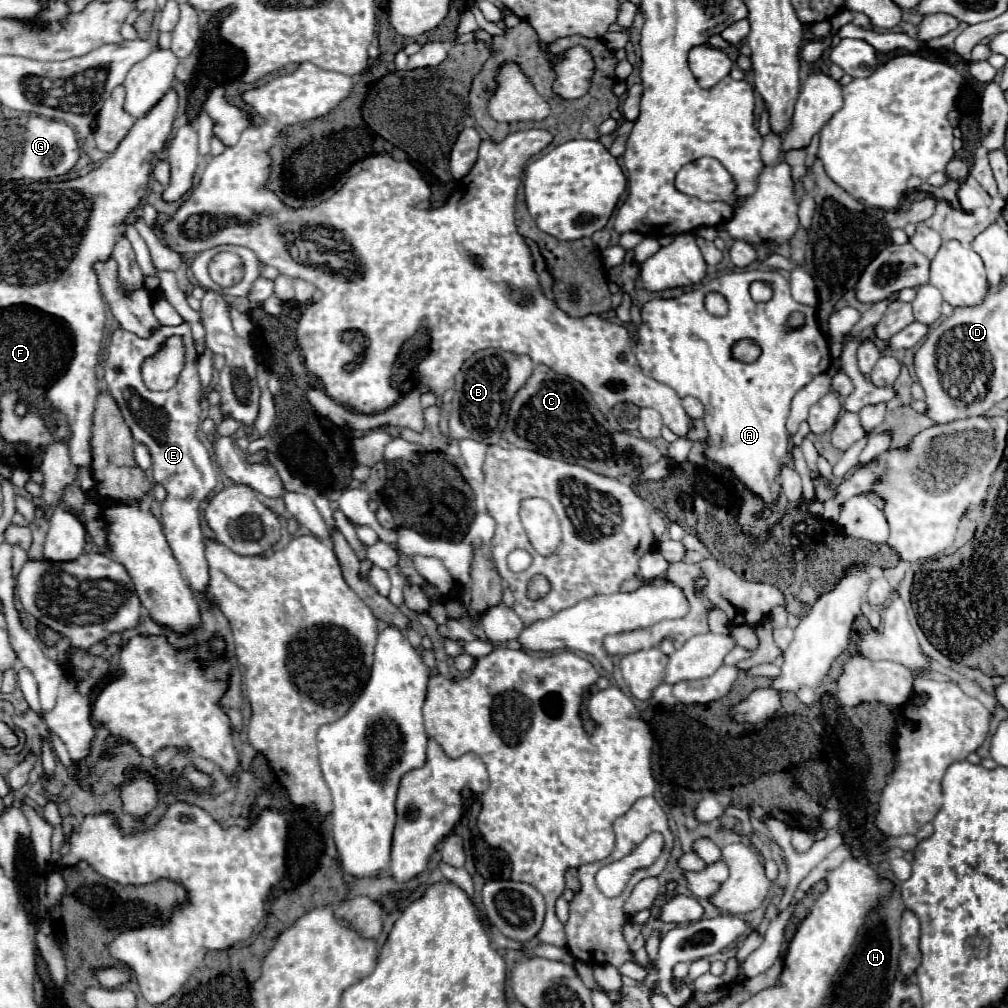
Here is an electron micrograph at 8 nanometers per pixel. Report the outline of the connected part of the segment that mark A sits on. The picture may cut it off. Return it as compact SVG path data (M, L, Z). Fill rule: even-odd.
M763 271L727 273L727 275L721 275L721 277L715 277L715 279L711 279L711 281L703 283L703 285L695 287L693 291L687 291L687 293L683 293L683 295L675 297L675 299L653 299L653 301L645 303L645 305L643 305L643 309L641 309L641 325L639 325L639 329L637 329L635 357L637 357L637 361L639 361L641 369L643 369L643 373L645 373L647 377L651 377L651 379L659 381L659 383L669 385L671 389L675 389L675 391L677 391L677 395L693 395L693 397L697 397L697 399L705 405L705 425L707 425L707 429L709 429L709 449L707 449L709 459L713 459L713 461L717 461L719 465L725 465L727 469L731 469L731 471L737 475L737 479L739 479L739 481L743 481L743 483L747 485L747 489L749 489L751 493L757 493L757 495L759 495L759 497L763 497L763 501L765 501L765 503L769 503L769 505L771 505L771 503L775 501L775 497L777 497L777 489L779 489L779 469L781 469L781 465L783 465L785 461L789 461L789 459L791 459L791 457L789 457L791 441L789 441L789 435L787 435L787 429L785 429L785 421L787 421L787 417L789 417L791 397L793 397L799 389L803 389L803 387L805 387L805 385L807 385L807 383L809 383L815 375L825 373L825 371L831 367L829 343L827 343L825 335L821 333L821 329L819 329L819 325L817 325L817 317L815 317L815 315L817 315L817 309L815 309L815 307L801 305L801 303L797 303L797 301L791 297L791 293L789 293L789 281L787 281L781 273L777 273L777 271L769 271L769 273L763 273ZM753 281L765 281L765 283L769 283L769 285L773 287L773 297L771 297L767 303L755 303L755 301L751 299L751 295L749 295L749 285L751 285ZM713 291L715 291L715 293L721 293L721 295L727 299L729 311L727 311L727 315L723 315L723 317L711 315L711 313L705 309L705 295L707 295L707 293L713 293ZM791 311L801 311L801 313L805 313L807 323L805 323L805 327L803 327L803 329L797 329L797 331L785 333L785 331L783 331L783 325L787 323L787 319L789 319ZM743 337L751 337L751 339L757 343L757 347L761 349L761 355L757 357L757 361L755 361L755 363L749 363L749 365L747 365L747 363L741 363L741 361L733 359L733 355L731 355L731 347L733 347L739 339L743 339Z

